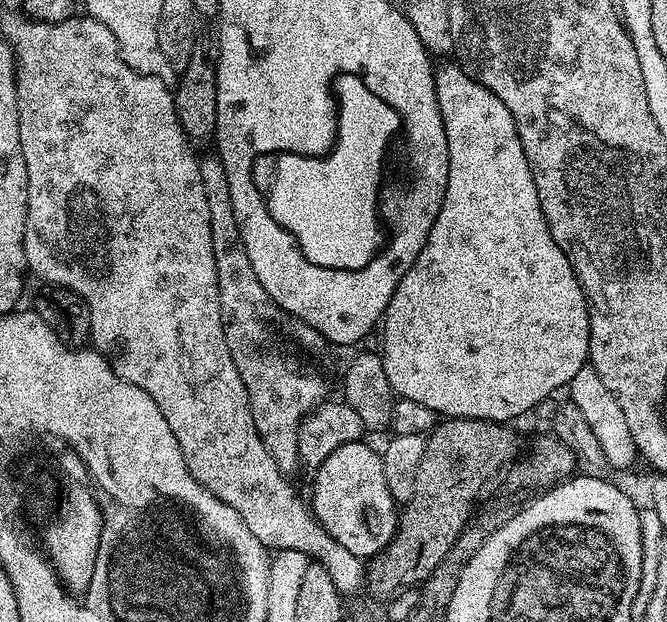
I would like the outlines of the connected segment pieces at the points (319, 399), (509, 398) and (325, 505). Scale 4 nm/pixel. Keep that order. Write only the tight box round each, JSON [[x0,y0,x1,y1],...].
[[200,154,330,474],[382,63,589,422],[310,439,398,558]]

